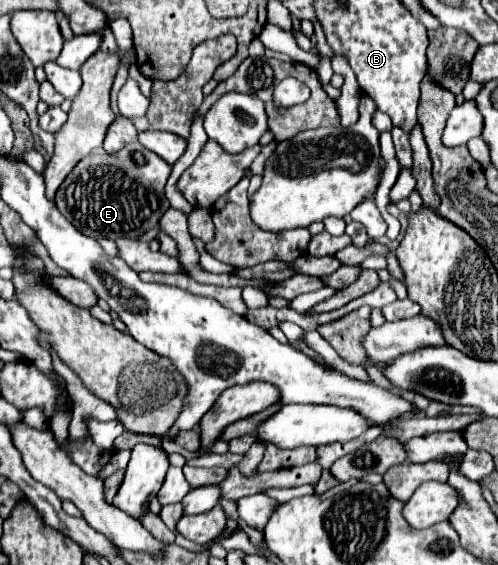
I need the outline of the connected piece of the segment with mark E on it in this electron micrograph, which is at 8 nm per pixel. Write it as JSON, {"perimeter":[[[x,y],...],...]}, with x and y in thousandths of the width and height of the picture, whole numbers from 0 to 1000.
{"perimeter":[[[277,250],[253,257],[249,264],[241,264],[229,274],[193,267],[193,271],[181,271],[177,278],[169,278],[165,285],[157,285],[153,296],[137,306],[137,313],[112,338],[112,366],[161,412],[169,412],[185,423],[205,423],[205,419],[277,423],[277,419],[285,419],[285,412],[313,402],[321,384],[341,366],[337,352],[329,349],[329,331],[333,331],[341,303],[345,303],[345,296],[337,288],[329,288],[329,281],[321,281],[313,271],[285,260]]]}

